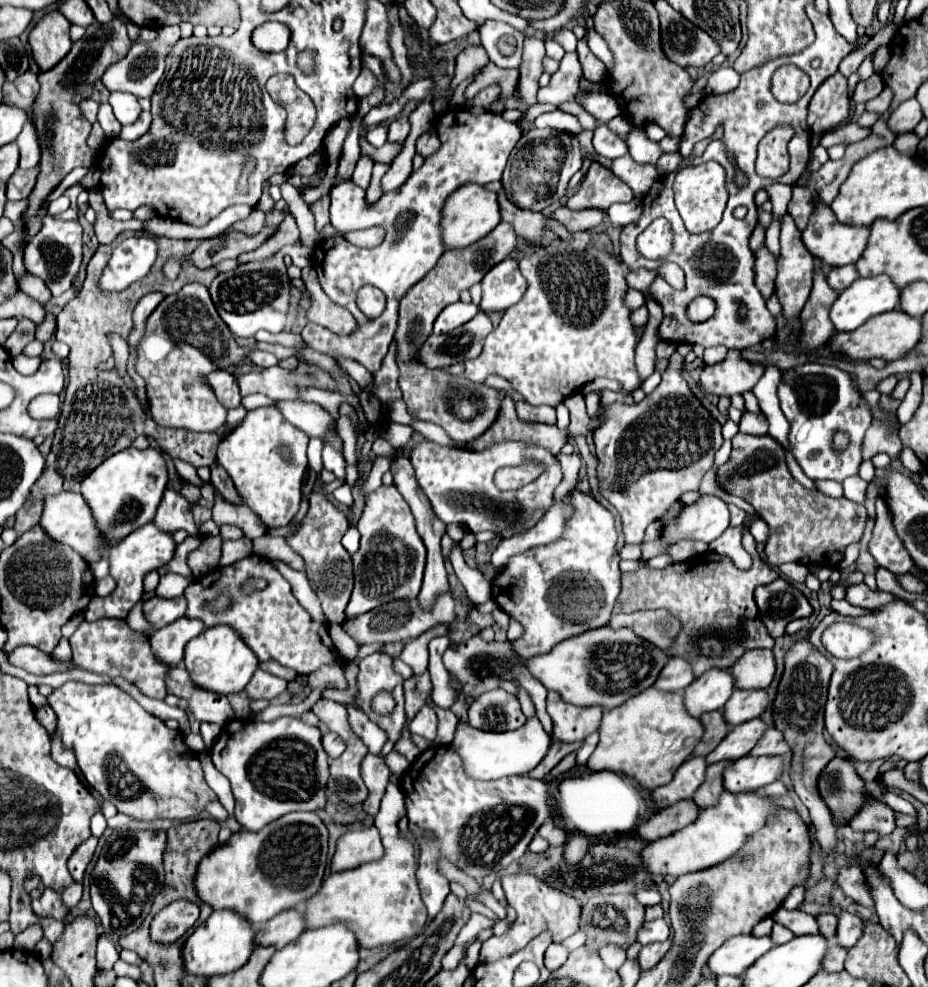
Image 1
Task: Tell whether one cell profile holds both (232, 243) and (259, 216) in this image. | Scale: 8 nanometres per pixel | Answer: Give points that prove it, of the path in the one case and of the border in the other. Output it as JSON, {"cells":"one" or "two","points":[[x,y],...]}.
{"cells":"two","points":[[222,234],[228,235],[228,233],[233,231],[239,231],[249,237],[253,237],[258,235],[265,227]]}

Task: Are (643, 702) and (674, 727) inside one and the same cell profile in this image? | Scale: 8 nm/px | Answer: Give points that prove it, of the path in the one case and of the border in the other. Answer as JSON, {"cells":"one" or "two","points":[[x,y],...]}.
{"cells":"one","points":[[661,713]]}

